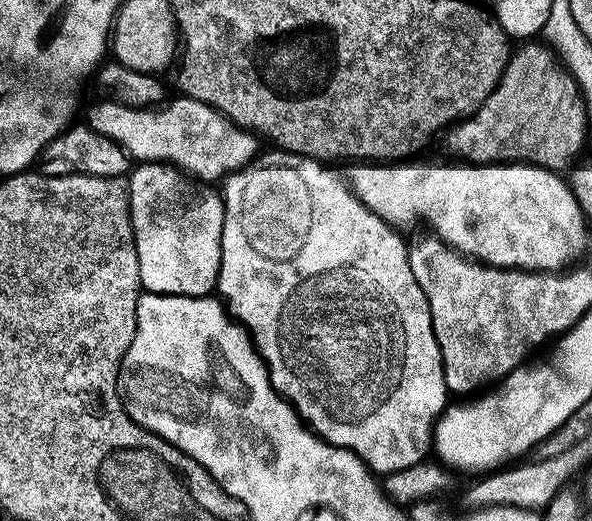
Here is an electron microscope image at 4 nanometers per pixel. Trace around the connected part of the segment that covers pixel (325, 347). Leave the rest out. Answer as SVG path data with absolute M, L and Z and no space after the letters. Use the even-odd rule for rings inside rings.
M284 151L273 152L277 153L260 154L259 161L262 161L262 165L244 165L224 178L225 214L216 292L228 316L247 330L254 350L265 363L273 390L292 404L298 417L322 441L329 445L337 445L341 449L349 449L356 457L361 458L374 474L386 475L403 471L412 464L426 460L433 444L433 427L442 411L447 408L447 390L439 343L433 334L427 295L423 295L423 287L419 287L419 283L415 283L415 275L411 275L407 241L397 234L400 232L394 226L388 225L379 215L375 215L353 194L342 174L340 177L339 174L332 173L329 170L332 168L311 157L299 157L296 153Z

